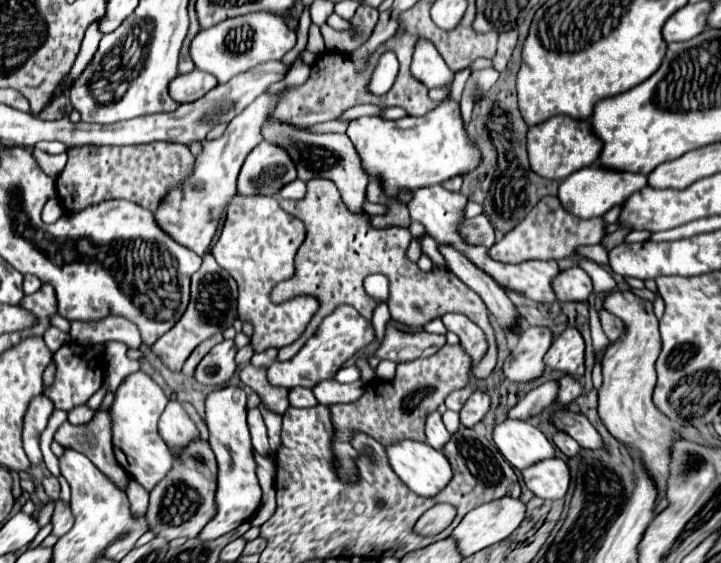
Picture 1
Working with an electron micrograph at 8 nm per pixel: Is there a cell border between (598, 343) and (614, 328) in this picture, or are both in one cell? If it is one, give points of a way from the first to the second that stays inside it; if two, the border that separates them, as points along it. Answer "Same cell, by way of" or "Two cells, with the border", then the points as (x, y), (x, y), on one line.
Two cells, with the border (599, 308), (598, 312), (600, 315), (602, 330), (605, 332), (605, 335), (607, 335), (607, 337), (609, 338), (610, 343)

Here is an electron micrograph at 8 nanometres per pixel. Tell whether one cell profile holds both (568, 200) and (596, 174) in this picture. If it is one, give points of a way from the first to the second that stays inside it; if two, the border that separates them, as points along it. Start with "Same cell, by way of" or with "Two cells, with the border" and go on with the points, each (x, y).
Same cell, by way of (565, 197)

